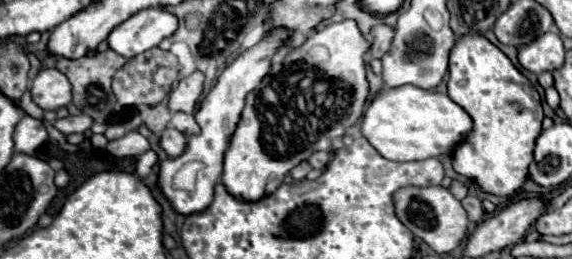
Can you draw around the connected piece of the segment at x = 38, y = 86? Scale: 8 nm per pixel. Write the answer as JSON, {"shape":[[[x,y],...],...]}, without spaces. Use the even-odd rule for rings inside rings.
{"shape":[[[43,68],[31,84],[33,102],[43,110],[59,110],[71,102],[71,84],[57,68]]]}

